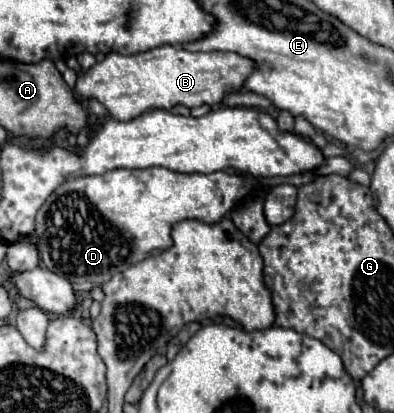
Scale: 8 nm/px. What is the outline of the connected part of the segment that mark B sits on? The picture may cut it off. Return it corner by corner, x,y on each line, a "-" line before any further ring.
170,44
152,48
152,50
146,50
146,52
130,54
130,56
110,52
110,54
106,54
106,58
102,62
96,62
84,76
80,74
76,57
69,57
65,62
70,69
78,72
78,82
76,82
76,88
74,88
78,98
80,100
96,98
100,104
106,106
106,110
116,120
132,120
138,114
142,114
144,110
154,110
154,108
170,110
176,104
184,104
188,108
202,106
202,104
218,106
218,104
222,104
224,96
244,90
244,82
248,80
248,76
256,68
254,60
240,56
236,52
190,52
182,46
170,46

